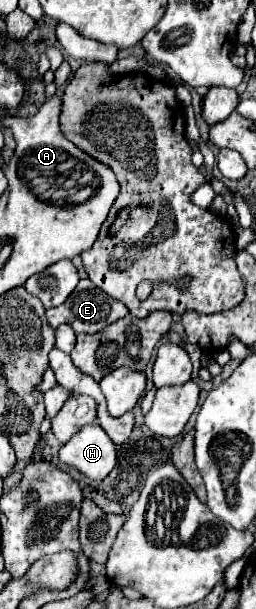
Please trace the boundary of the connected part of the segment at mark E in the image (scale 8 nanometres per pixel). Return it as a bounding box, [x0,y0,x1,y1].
[46,279,128,335]

